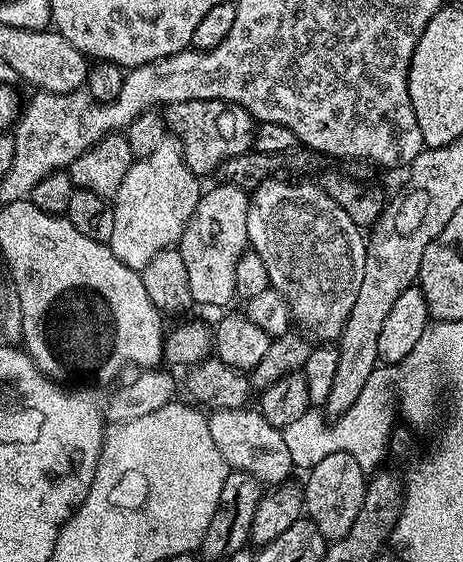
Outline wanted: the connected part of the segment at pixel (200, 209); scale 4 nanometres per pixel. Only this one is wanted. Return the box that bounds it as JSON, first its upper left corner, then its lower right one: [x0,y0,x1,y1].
[178,184,249,306]

